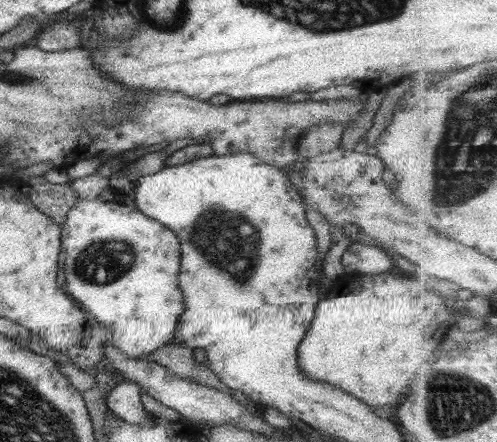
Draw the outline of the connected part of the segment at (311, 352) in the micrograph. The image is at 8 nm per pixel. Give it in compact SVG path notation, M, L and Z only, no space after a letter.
M391 272L362 275L361 278L357 278L357 282L351 280L349 284L343 284L341 288L337 288L337 294L335 296L331 296L331 298L325 296L325 298L321 298L317 302L317 305L315 305L315 314L311 319L310 326L301 339L301 342L299 342L296 350L299 370L305 378L310 378L317 382L326 382L333 388L339 388L339 390L351 394L353 398L361 400L363 404L367 404L371 408L381 408L381 406L385 406L389 402L395 402L401 396L401 392L407 388L409 380L413 376L419 376L419 370L427 370L427 372L431 370L431 366L437 362L435 350L439 348L439 344L450 345L450 338L445 340L445 336L451 336L453 328L447 328L447 332L443 330L443 326L451 326L451 324L447 324L449 318L455 320L453 314L447 310L446 302L441 300L441 295L437 294L436 291L431 292L431 288L427 286L427 282L425 282L425 286L419 286L419 282L413 282L413 279L405 280L405 276L403 275L399 278L397 276L391 276Z

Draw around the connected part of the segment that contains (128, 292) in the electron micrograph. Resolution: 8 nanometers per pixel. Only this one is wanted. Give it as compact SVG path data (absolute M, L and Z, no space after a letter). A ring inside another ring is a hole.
M105 195L97 199L77 198L75 207L69 210L65 222L60 225L60 234L60 245L66 254L63 262L67 290L65 293L81 310L87 312L98 323L103 323L106 326L108 332L107 344L119 349L120 353L126 354L128 357L137 358L144 357L148 352L172 342L179 317L183 314L183 296L181 296L182 292L178 285L180 246L179 242L175 240L176 237L173 232L170 232L166 226L147 218L142 212L137 211L135 206L131 206L127 200Z

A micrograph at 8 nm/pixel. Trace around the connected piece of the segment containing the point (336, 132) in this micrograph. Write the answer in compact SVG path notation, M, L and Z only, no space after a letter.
M336 122L314 124L305 134L301 134L297 146L298 154L307 159L327 150L335 150L339 146L343 130L342 124Z

